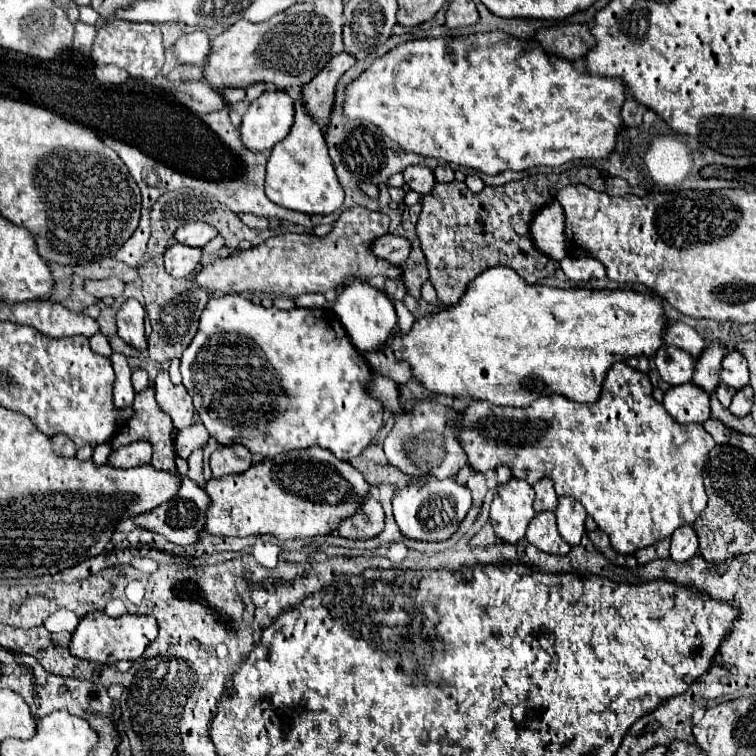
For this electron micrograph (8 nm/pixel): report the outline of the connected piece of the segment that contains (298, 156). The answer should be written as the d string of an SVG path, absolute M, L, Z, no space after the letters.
M301 96L295 102L295 118L289 134L275 144L267 160L265 194L271 202L283 208L307 214L331 214L343 204L343 188L335 176L325 136L321 134L319 124L307 112Z

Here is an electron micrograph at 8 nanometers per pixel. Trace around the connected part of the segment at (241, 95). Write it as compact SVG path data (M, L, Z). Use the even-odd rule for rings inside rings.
M223 88L219 90L219 94L225 98L225 102L229 102L229 106L235 106L237 102L245 100L245 88Z

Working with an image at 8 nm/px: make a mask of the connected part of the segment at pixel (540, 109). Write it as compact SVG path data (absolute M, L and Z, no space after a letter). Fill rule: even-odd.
M501 30L485 32L485 34L469 34L469 36L459 36L459 38L421 38L421 40L411 40L395 46L389 50L385 56L377 58L365 72L363 76L355 78L347 88L345 88L345 100L343 100L343 116L347 120L365 120L375 124L387 138L391 138L401 150L405 152L415 152L425 158L435 158L445 164L455 164L461 168L471 168L483 174L499 174L505 170L525 170L525 168L535 168L535 166L561 166L571 160L599 160L607 158L615 146L615 136L621 130L621 118L619 110L625 100L625 84L615 78L601 78L601 76L589 76L577 72L571 62L557 58L557 56L547 56L535 40L517 40Z

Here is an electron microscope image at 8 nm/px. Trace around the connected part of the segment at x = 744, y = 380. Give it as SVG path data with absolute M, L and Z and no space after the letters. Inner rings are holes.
M737 350L727 352L727 356L723 358L721 382L735 390L741 390L743 386L749 384L749 368L747 368L747 360L741 352L737 352Z

